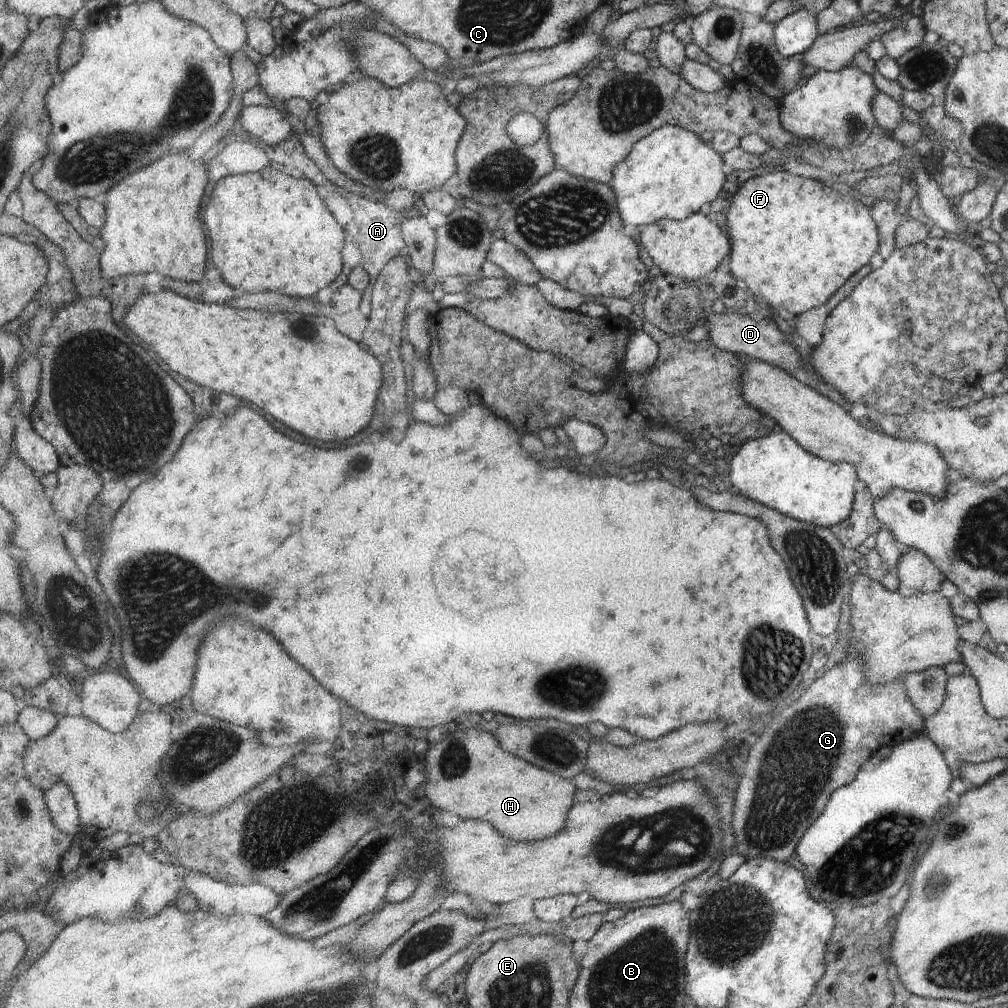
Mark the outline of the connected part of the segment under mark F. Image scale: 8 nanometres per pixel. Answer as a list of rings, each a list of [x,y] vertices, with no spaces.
[[[783,170],[748,179],[732,197],[726,213],[728,236],[731,252],[729,256],[729,271],[735,279],[742,280],[747,285],[747,293],[755,299],[759,309],[783,314],[786,317],[801,315],[807,310],[822,306],[825,302],[855,273],[866,266],[877,254],[879,240],[877,228],[868,212],[869,208],[855,200],[849,193],[834,192],[825,184],[815,180],[793,176]]]

